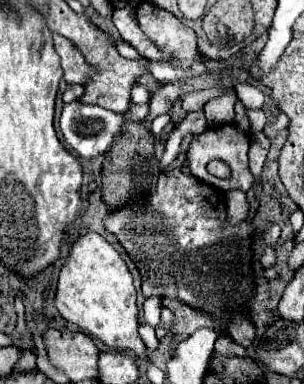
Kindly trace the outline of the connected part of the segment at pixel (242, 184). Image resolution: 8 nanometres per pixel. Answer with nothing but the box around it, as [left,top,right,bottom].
[187,124,255,192]

